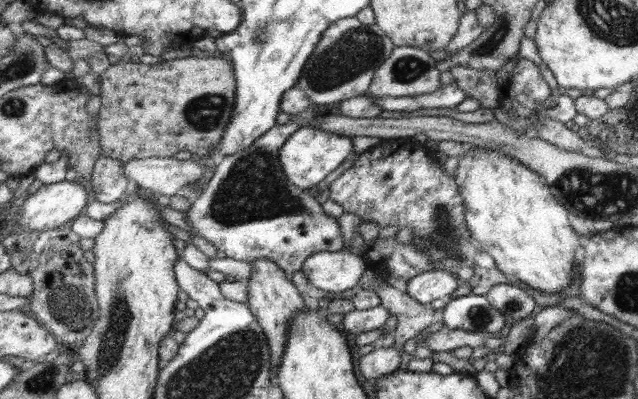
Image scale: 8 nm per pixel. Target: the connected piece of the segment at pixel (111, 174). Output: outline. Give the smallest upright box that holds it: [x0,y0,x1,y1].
[91,158,132,204]

